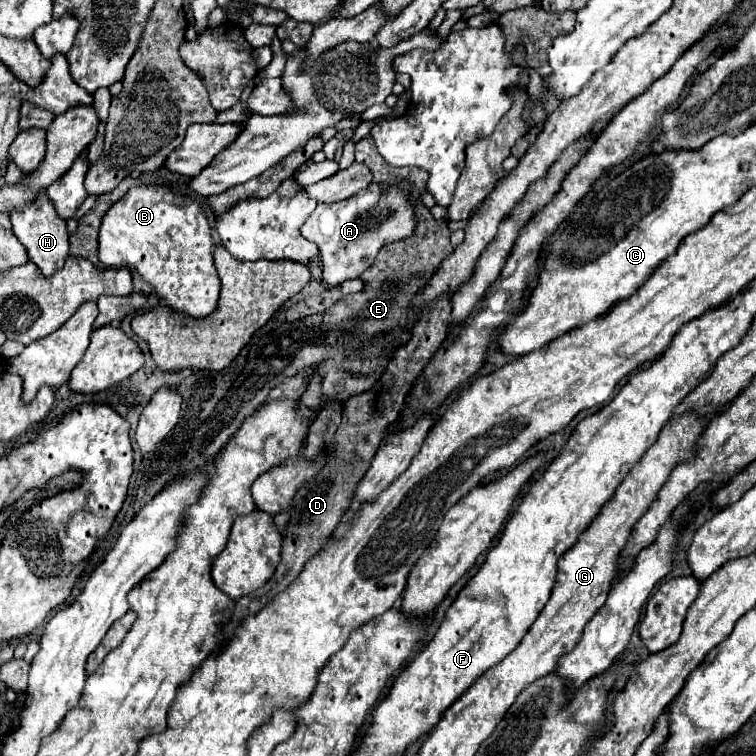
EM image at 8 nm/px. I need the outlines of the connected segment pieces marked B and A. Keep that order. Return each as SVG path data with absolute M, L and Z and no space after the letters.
M133 188L119 202L115 202L103 218L99 234L99 260L109 268L135 268L141 278L155 288L155 294L175 312L191 318L205 318L217 310L219 276L213 264L213 242L209 222L199 202L173 194L167 188Z
M405 182L389 190L387 198L381 194L381 188L377 184L371 184L371 188L355 194L353 198L335 204L319 204L315 208L309 220L301 226L301 234L321 250L325 286L333 288L345 280L359 278L361 272L365 272L373 264L383 244L411 236L415 228L415 214L407 198L409 186L405 186Z

